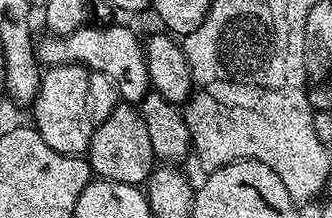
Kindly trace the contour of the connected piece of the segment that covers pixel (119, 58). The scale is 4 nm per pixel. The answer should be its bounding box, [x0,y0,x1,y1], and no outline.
[36,24,150,104]

